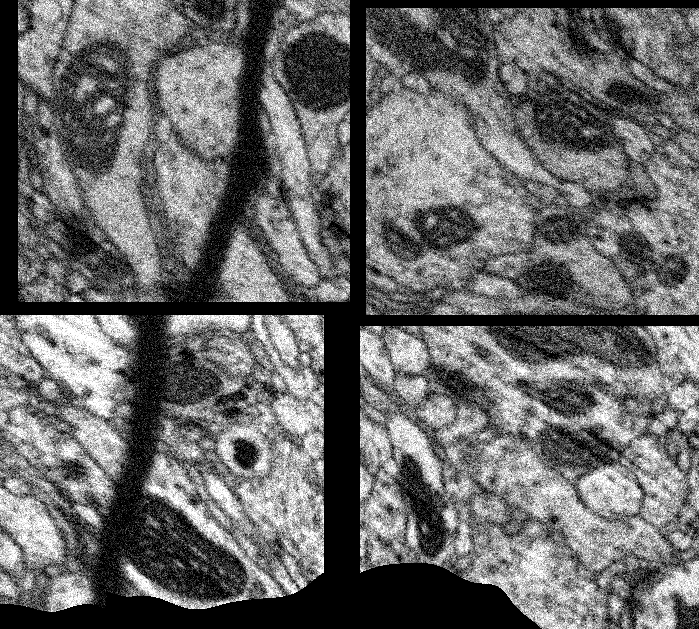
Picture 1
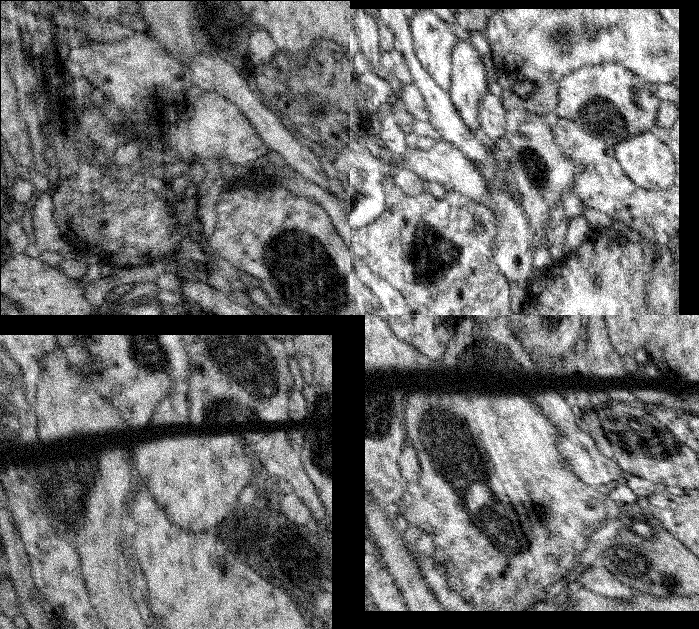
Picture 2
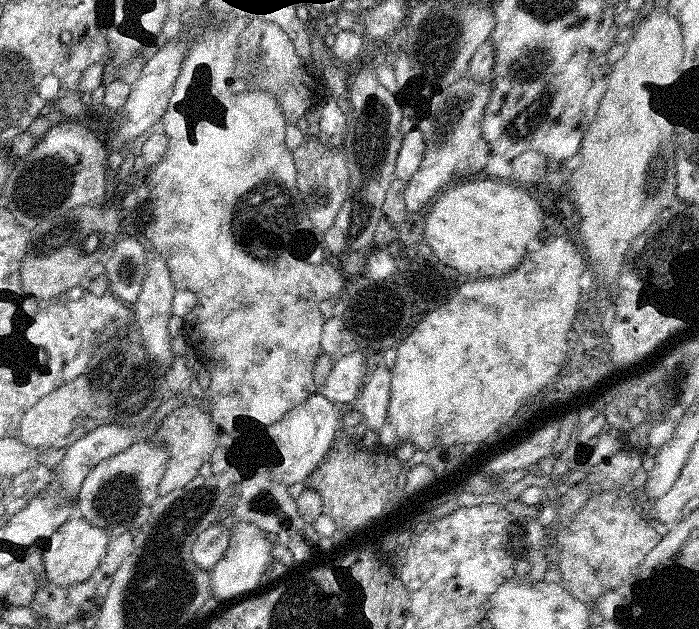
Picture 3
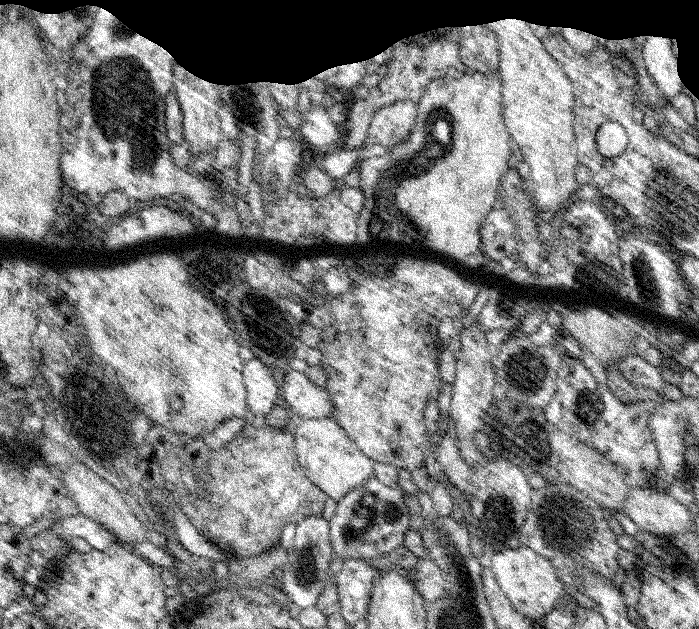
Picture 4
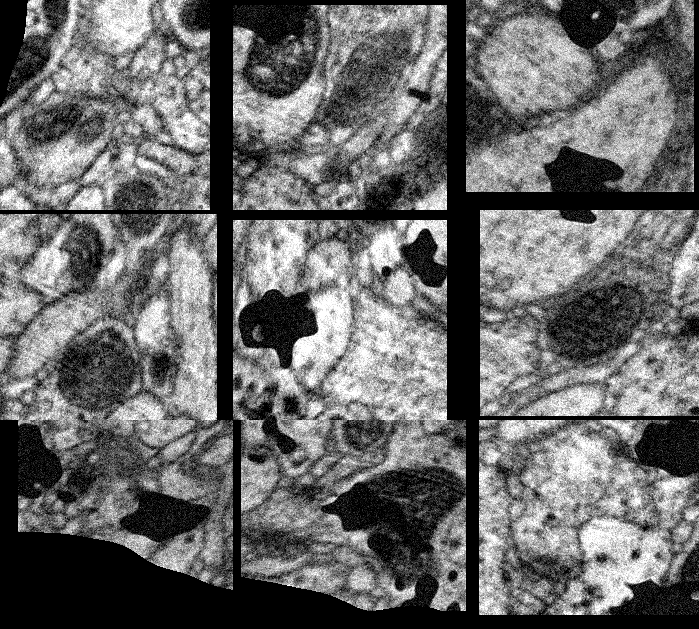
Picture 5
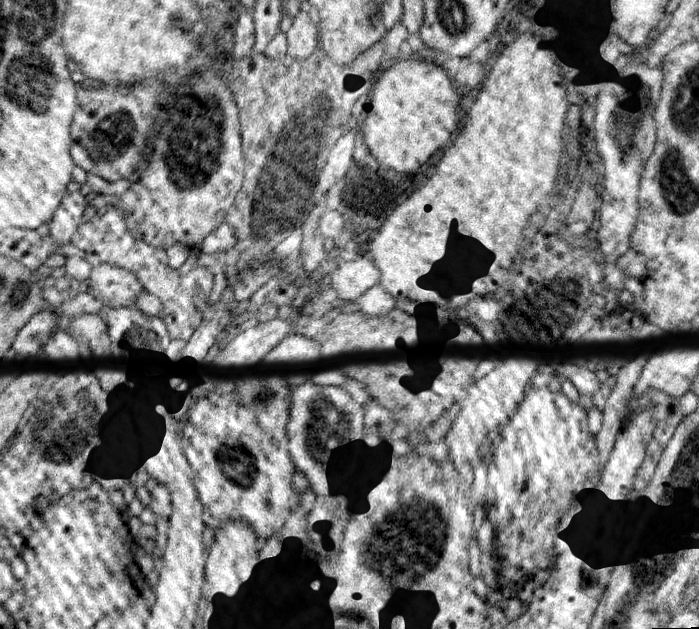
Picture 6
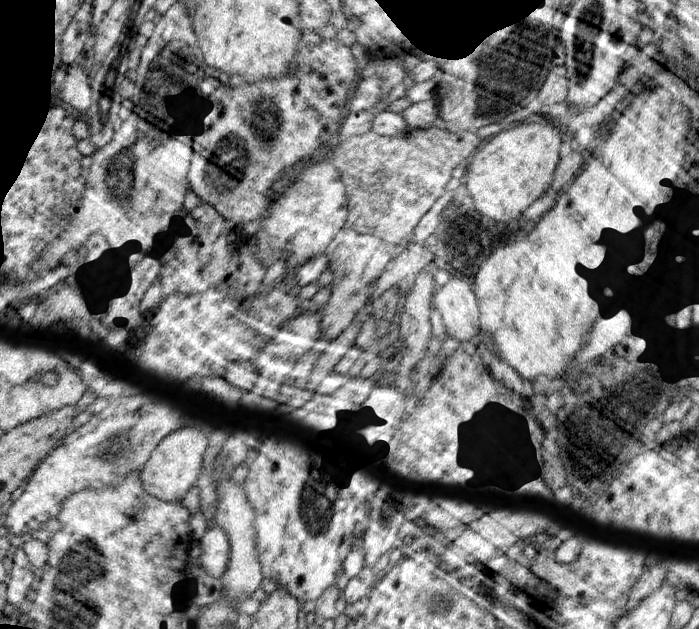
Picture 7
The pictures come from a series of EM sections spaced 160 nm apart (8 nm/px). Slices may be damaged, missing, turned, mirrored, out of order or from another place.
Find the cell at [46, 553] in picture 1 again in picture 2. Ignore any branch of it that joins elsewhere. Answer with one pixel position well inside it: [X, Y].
[43, 294]

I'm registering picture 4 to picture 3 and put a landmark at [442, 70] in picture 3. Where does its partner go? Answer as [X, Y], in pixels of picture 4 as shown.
[203, 113]

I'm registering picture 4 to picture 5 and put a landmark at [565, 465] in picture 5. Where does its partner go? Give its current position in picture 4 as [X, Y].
[113, 591]

